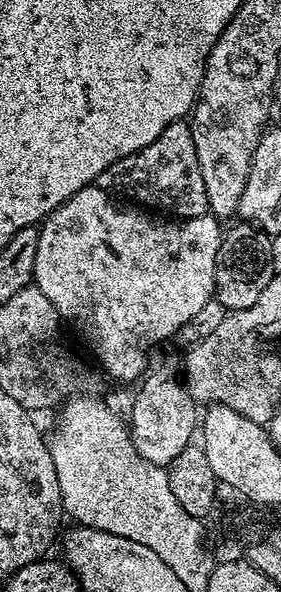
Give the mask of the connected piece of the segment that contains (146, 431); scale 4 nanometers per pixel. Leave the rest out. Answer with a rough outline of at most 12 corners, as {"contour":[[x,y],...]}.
{"contour":[[168,366],[143,375],[130,433],[167,467],[193,441],[198,403]]}

